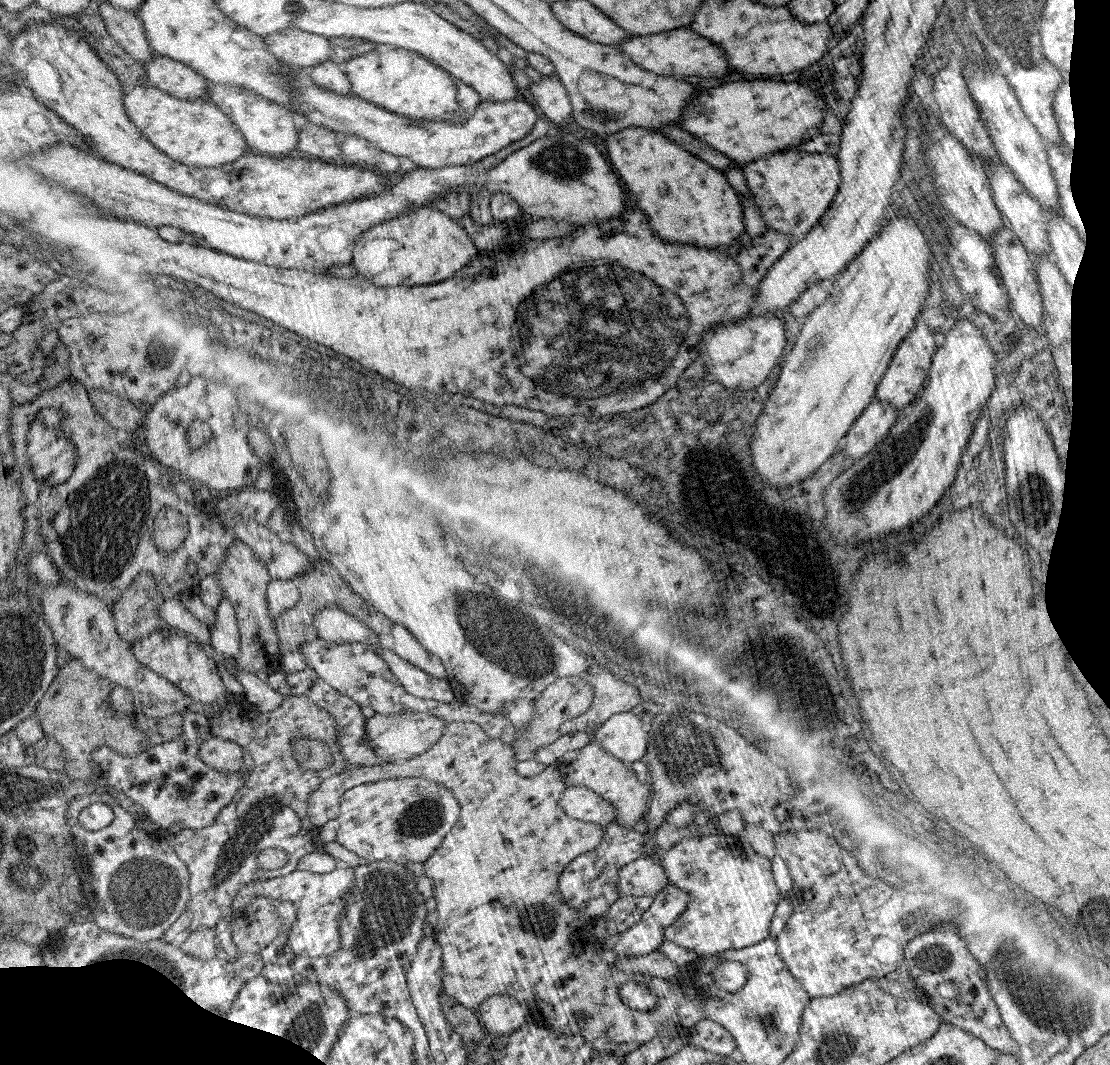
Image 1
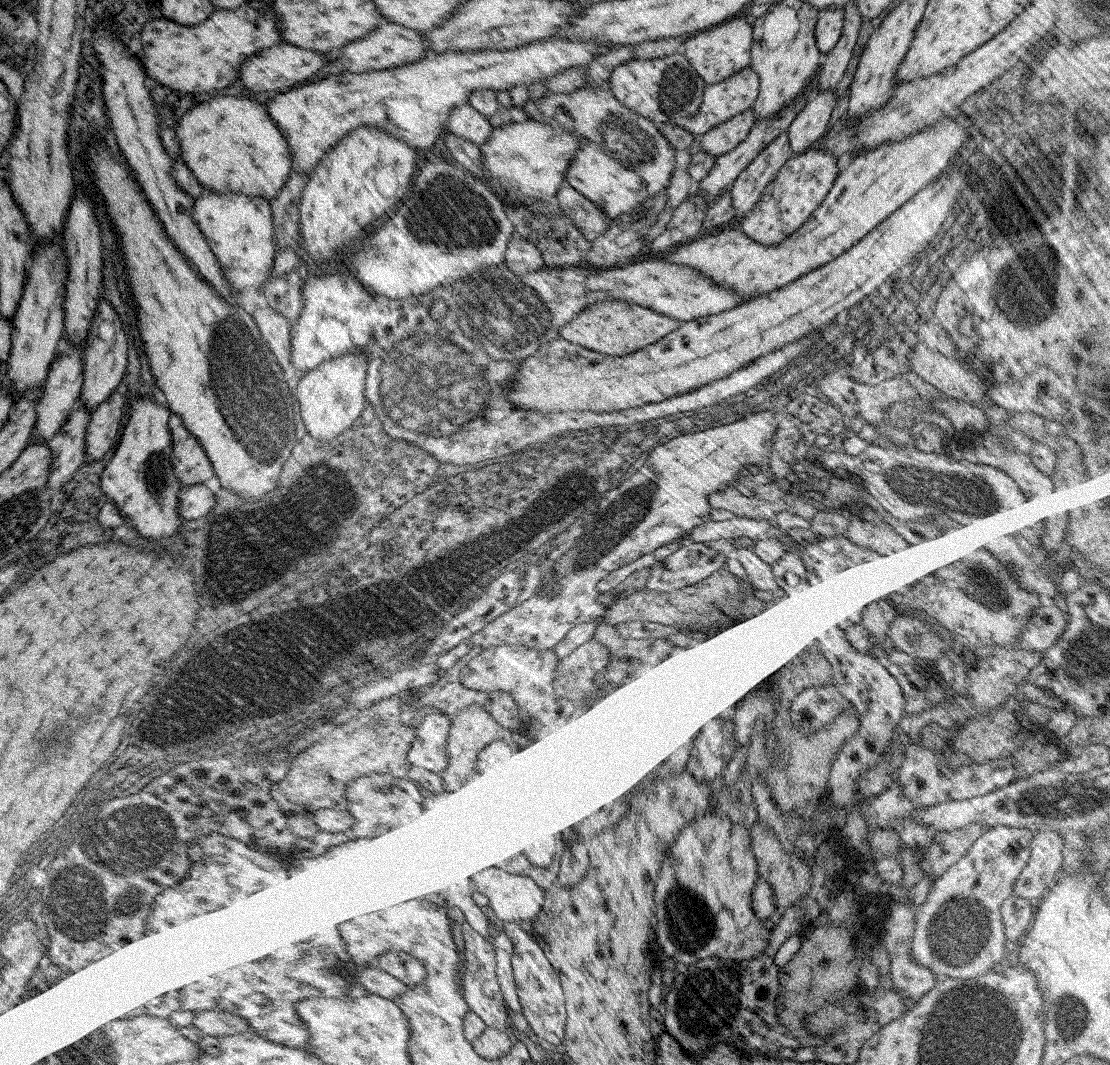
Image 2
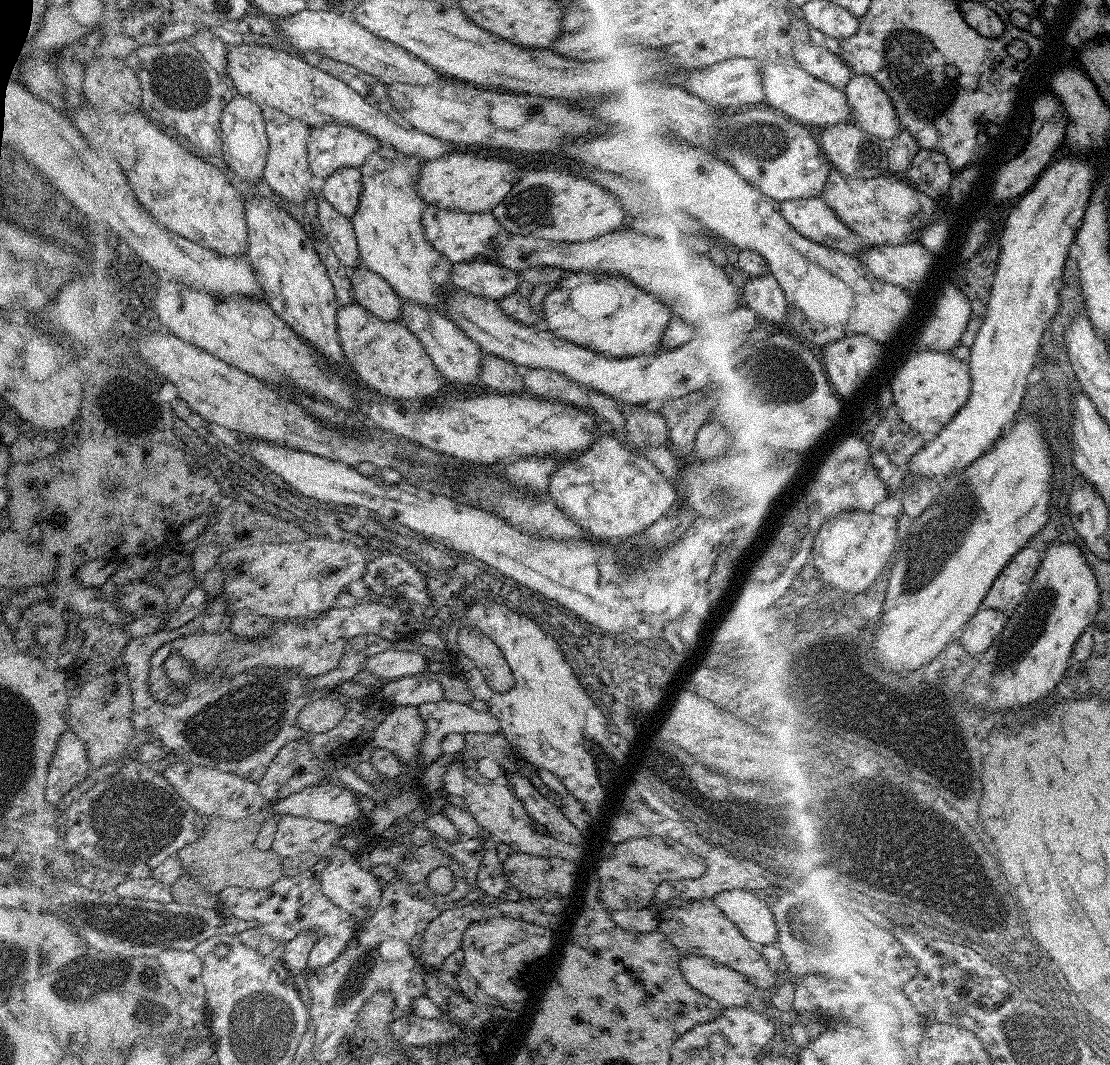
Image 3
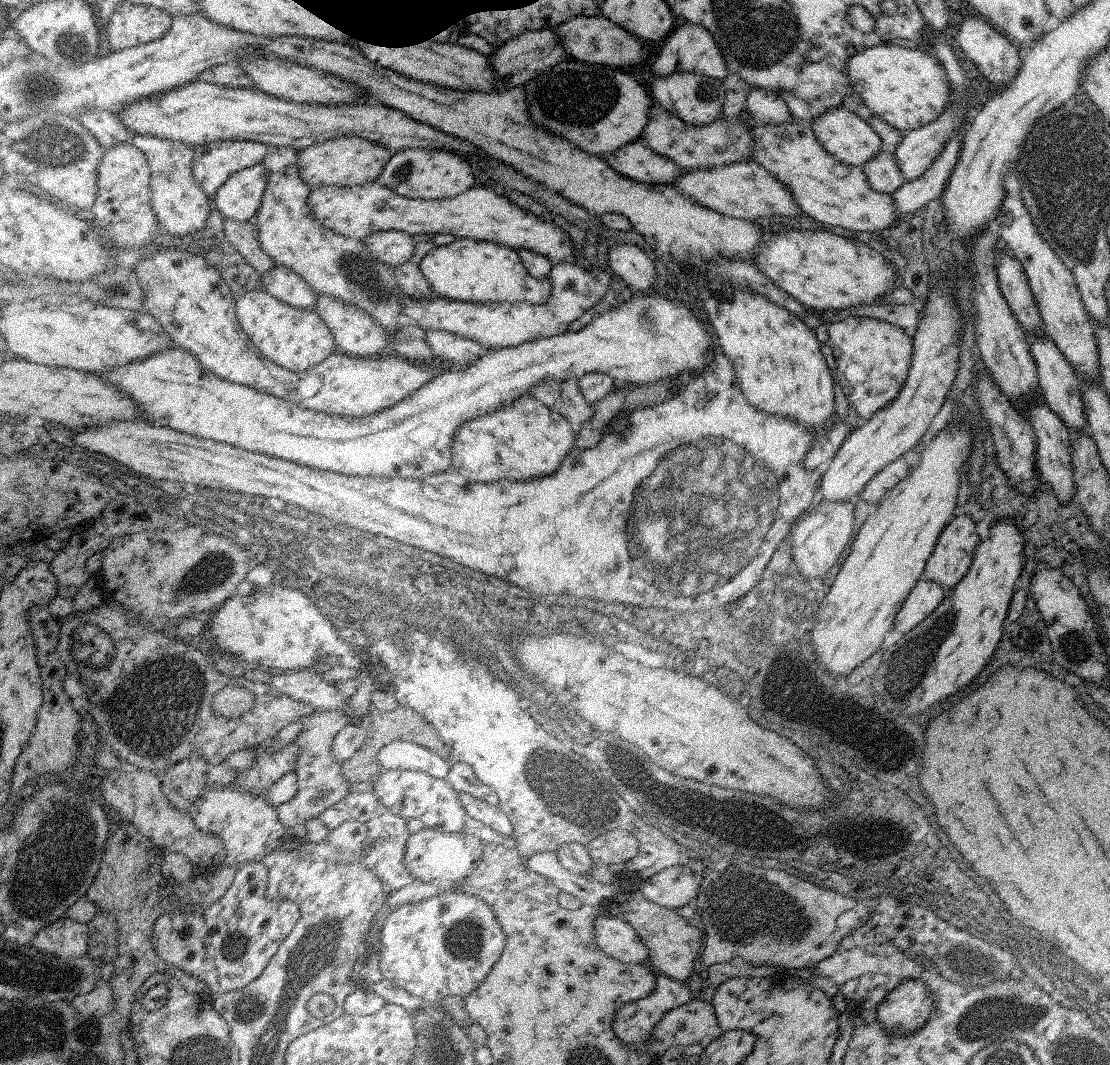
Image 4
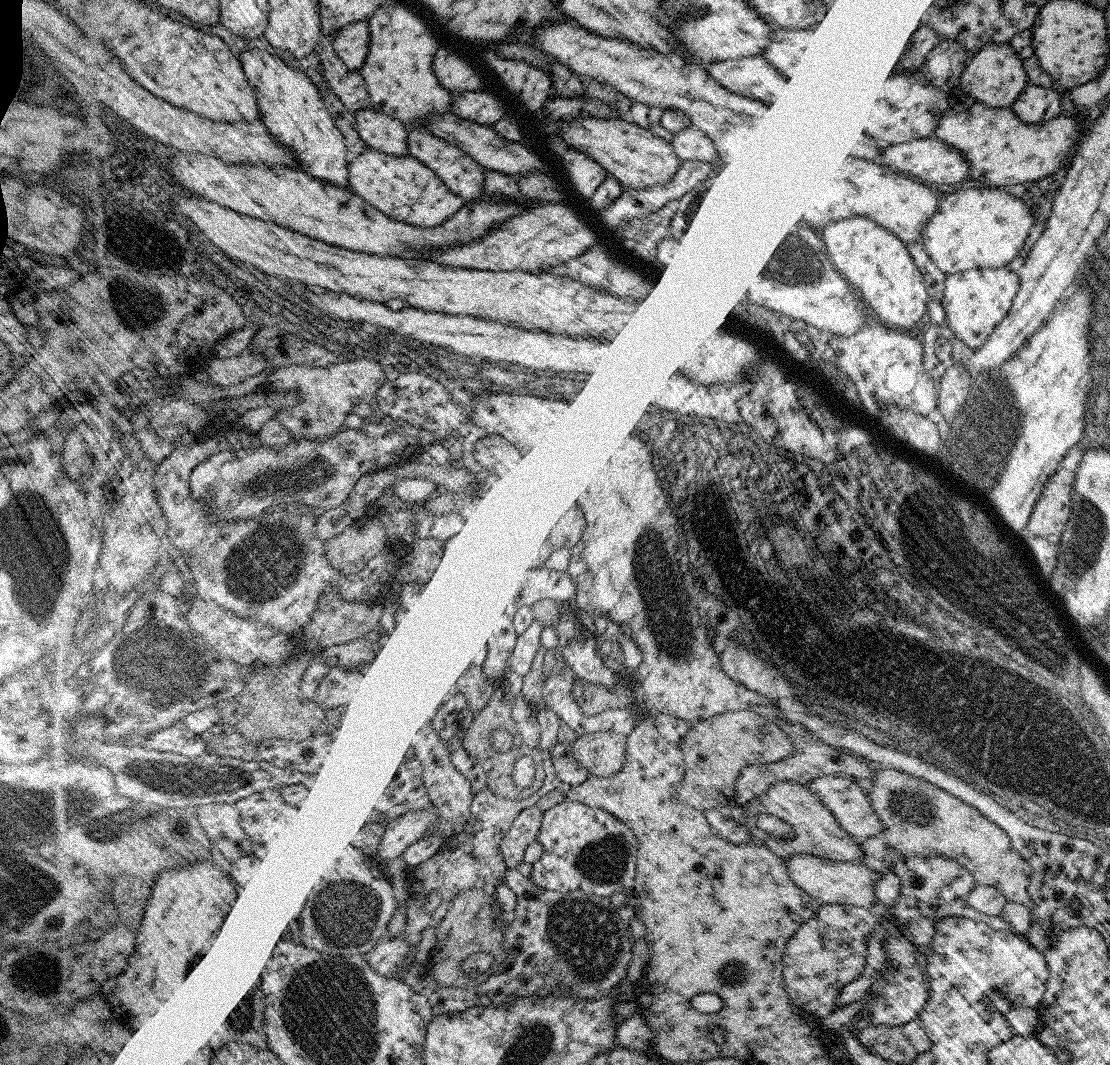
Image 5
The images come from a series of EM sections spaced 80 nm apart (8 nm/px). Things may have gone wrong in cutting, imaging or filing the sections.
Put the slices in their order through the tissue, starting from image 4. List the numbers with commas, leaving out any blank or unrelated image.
4, 1, 3, 5, 2

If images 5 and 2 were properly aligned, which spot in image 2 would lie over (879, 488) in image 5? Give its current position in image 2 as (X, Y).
(382, 485)

